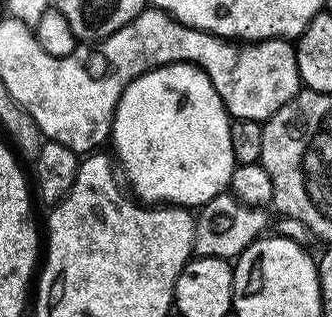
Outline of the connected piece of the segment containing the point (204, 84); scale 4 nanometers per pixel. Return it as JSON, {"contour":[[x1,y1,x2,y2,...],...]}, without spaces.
{"contour":[[162,65,125,87,115,108,109,145,115,148,114,160,130,192,140,202,151,207,202,207,231,184,236,167,229,140,232,120,217,87,198,65]]}

